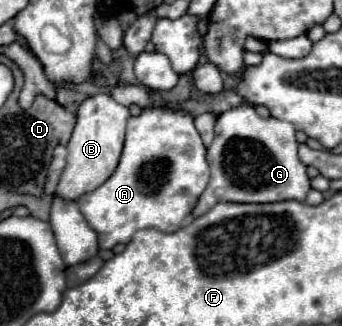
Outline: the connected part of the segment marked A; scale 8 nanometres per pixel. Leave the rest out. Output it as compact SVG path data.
M169 105L145 107L141 115L129 117L119 167L101 187L77 199L87 223L99 235L101 249L129 243L133 231L145 227L177 231L187 221L209 183L205 145L193 121L195 117L189 111Z

